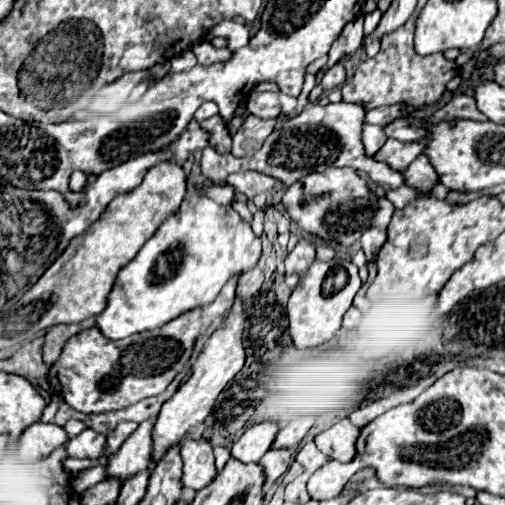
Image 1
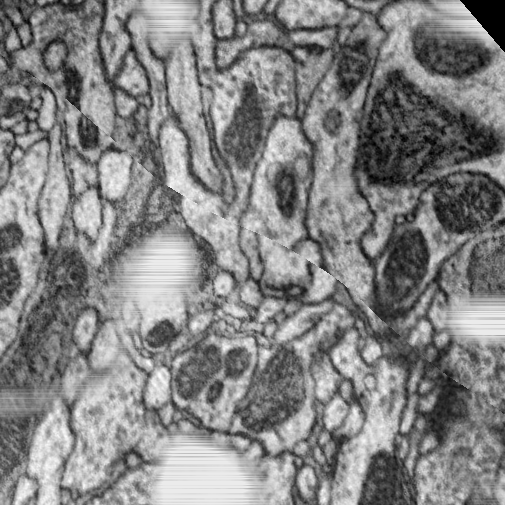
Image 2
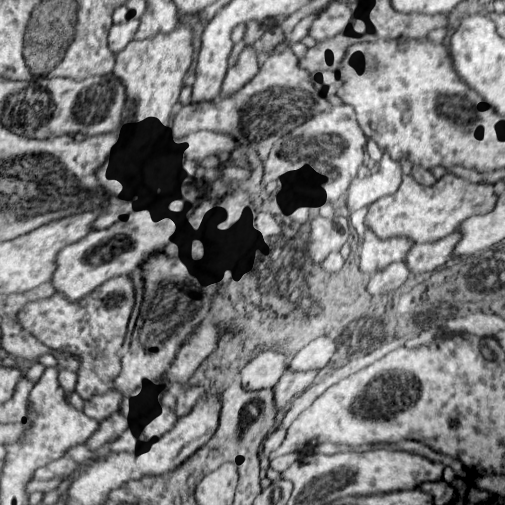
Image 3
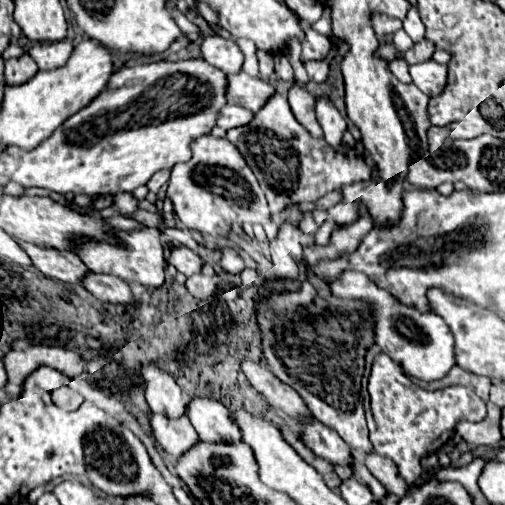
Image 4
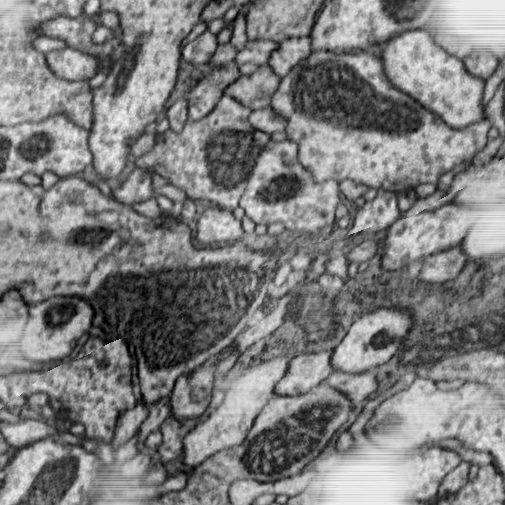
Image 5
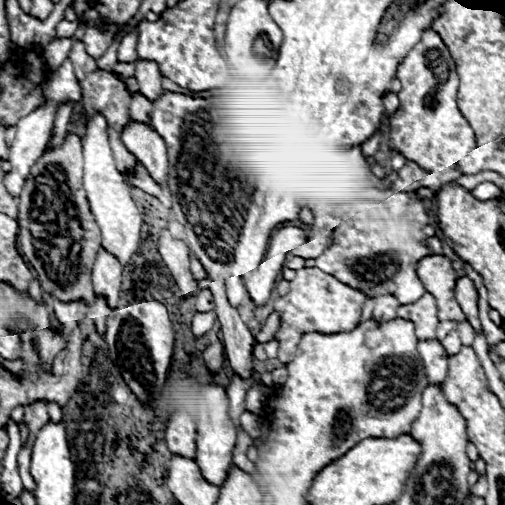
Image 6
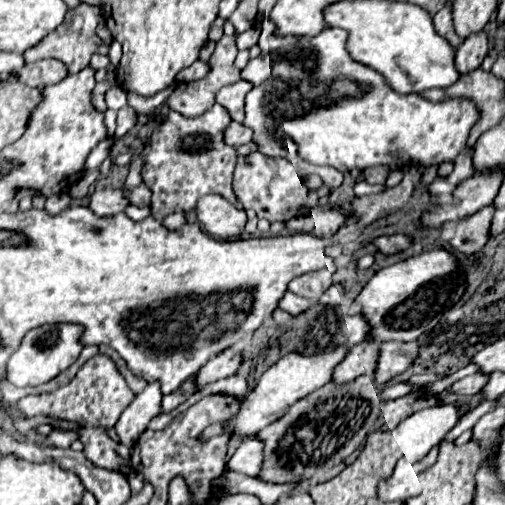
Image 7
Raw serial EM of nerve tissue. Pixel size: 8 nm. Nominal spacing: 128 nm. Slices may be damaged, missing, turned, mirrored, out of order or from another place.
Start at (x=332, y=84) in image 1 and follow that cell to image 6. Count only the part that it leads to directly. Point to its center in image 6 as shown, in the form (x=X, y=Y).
(x=433, y=358)

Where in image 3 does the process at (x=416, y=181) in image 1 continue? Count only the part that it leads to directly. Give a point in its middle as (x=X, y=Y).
(x=418, y=213)

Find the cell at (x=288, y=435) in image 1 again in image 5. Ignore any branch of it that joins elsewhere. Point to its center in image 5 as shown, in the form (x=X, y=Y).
(x=373, y=339)

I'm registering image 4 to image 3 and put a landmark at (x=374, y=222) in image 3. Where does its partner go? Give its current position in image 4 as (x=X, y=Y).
(x=145, y=246)

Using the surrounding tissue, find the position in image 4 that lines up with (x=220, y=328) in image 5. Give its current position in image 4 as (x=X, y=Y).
(x=283, y=362)

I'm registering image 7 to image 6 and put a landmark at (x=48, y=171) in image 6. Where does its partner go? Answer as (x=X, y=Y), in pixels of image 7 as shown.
(x=256, y=474)

